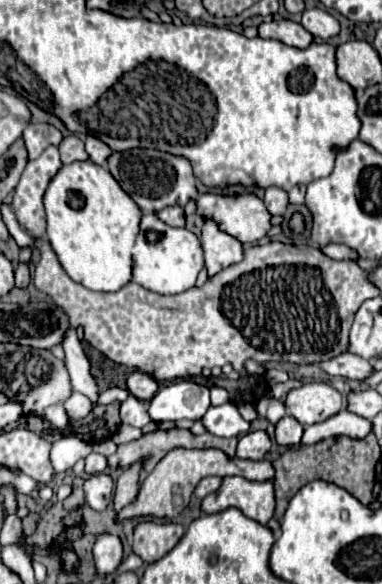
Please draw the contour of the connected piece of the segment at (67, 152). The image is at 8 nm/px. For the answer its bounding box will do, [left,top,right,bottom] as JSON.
[60,135,88,165]

